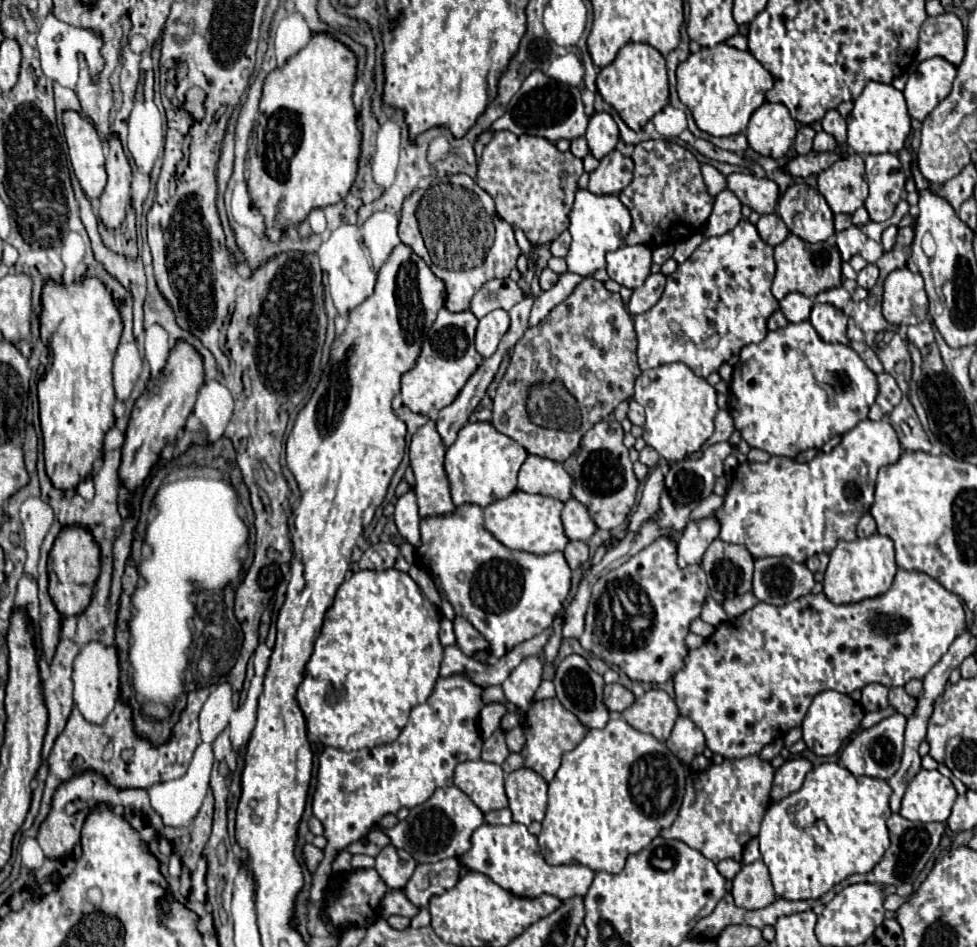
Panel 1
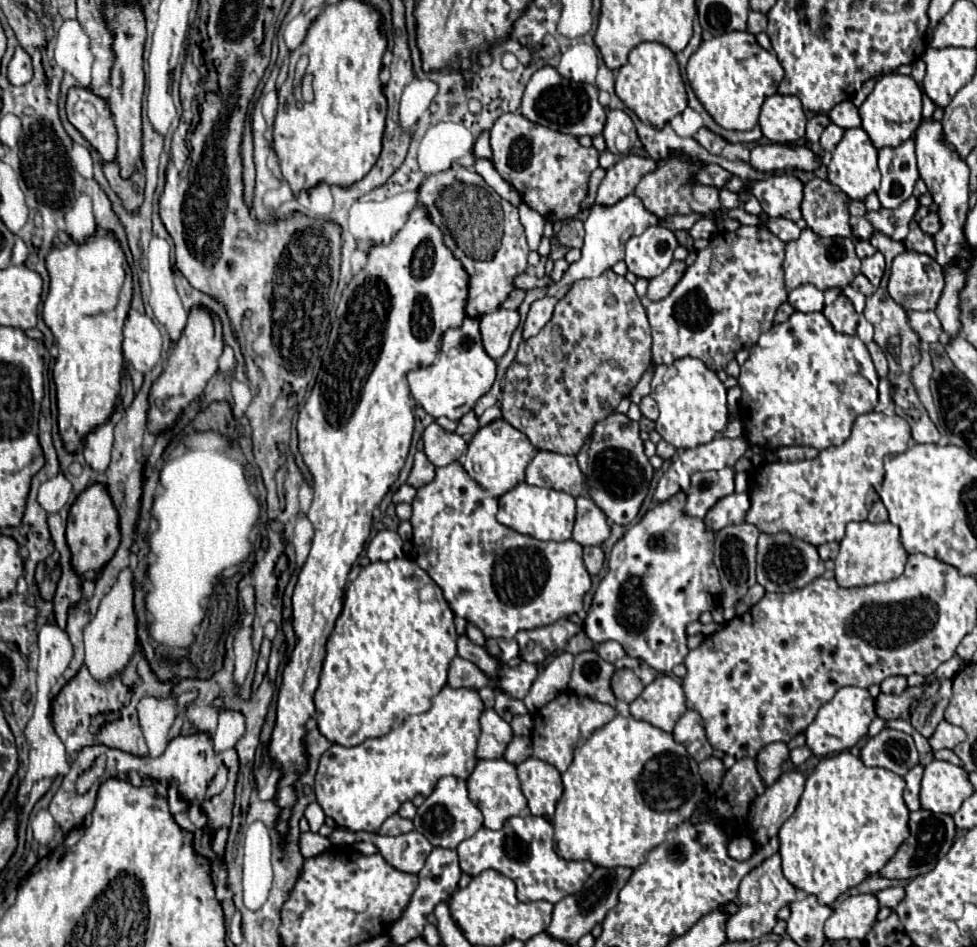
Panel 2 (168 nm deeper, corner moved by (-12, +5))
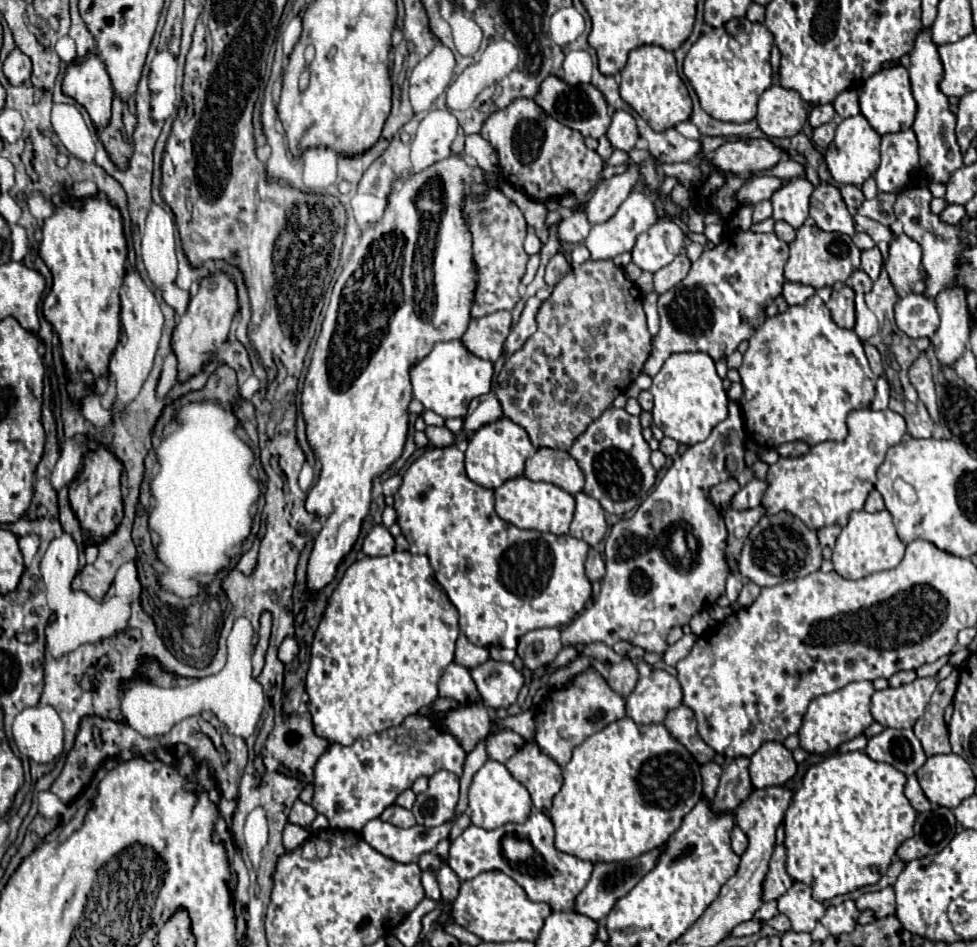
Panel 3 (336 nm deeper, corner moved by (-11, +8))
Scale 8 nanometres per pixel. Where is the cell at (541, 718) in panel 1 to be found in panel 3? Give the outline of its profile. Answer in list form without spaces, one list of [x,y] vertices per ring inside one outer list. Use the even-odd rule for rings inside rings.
[[[590,666],[586,672],[574,676],[574,680],[560,690],[554,690],[544,706],[536,712],[536,742],[548,754],[554,758],[560,766],[566,766],[572,750],[582,744],[588,736],[594,732],[600,732],[608,724],[624,718],[624,698],[618,696],[608,682],[602,678],[602,674]]]

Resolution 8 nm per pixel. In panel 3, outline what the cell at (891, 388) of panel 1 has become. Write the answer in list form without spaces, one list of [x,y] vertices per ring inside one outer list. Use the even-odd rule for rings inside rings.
[[[884,377],[878,378],[876,385],[876,395],[872,402],[873,410],[885,410],[888,408],[890,400],[890,385]]]

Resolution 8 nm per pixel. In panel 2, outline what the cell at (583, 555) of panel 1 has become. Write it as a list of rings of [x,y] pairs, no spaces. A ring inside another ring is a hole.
[[[599,545],[595,547],[585,547],[583,549],[583,559],[585,559],[585,567],[591,575],[599,573],[599,569],[603,567],[603,549]]]

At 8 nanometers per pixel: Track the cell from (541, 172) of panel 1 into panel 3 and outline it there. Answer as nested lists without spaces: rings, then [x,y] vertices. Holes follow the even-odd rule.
[[[518,98],[510,106],[490,114],[480,128],[480,136],[490,142],[490,146],[496,150],[502,178],[516,188],[524,188],[524,192],[534,196],[536,200],[554,200],[566,192],[576,194],[576,198],[580,200],[588,190],[592,190],[600,182],[604,162],[594,150],[586,148],[584,136],[580,132],[574,132],[572,128],[566,128],[564,124],[558,124],[558,120],[554,120],[552,116],[546,116],[546,112],[542,112],[542,108],[538,108],[538,104],[530,98]]]

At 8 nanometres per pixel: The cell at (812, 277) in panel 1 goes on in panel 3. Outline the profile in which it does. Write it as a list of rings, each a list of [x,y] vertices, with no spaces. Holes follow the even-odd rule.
[[[808,218],[804,226],[798,228],[796,240],[790,244],[790,258],[786,262],[784,276],[790,282],[810,284],[816,290],[822,286],[834,286],[836,282],[846,282],[850,274],[854,272],[852,248],[854,248],[854,242],[850,236],[836,234],[836,232],[824,232]]]

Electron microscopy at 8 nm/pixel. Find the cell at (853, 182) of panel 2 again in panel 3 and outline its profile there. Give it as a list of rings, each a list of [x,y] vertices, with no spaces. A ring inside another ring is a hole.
[[[858,114],[840,120],[836,128],[836,138],[826,150],[826,164],[832,178],[838,184],[862,186],[864,180],[878,170],[878,160],[880,160],[880,136],[878,132],[874,132],[874,128],[870,128],[870,124],[866,124],[866,118]]]

